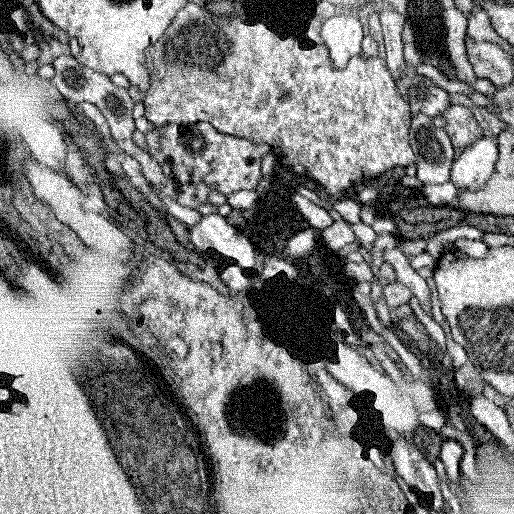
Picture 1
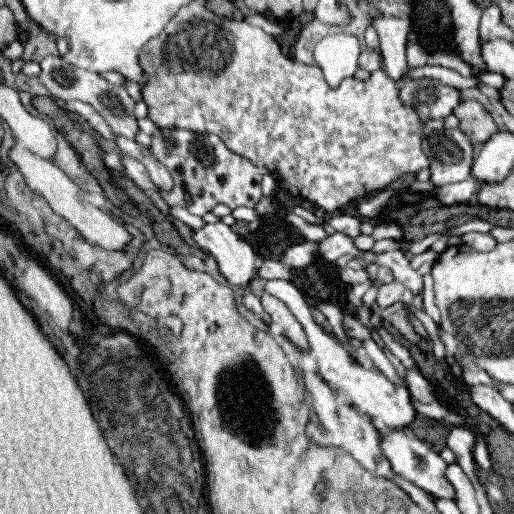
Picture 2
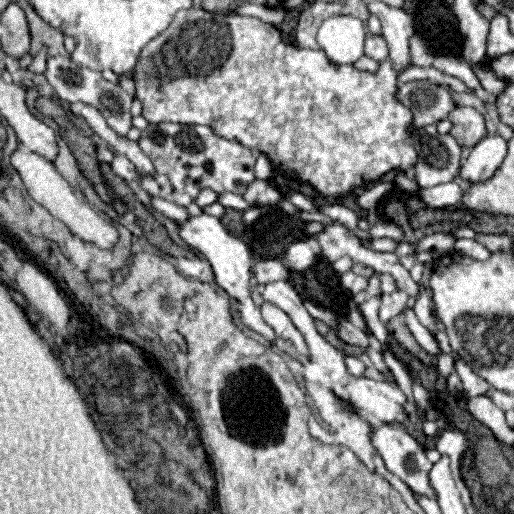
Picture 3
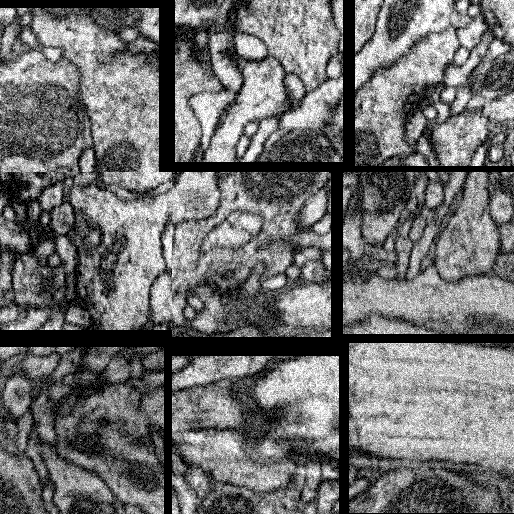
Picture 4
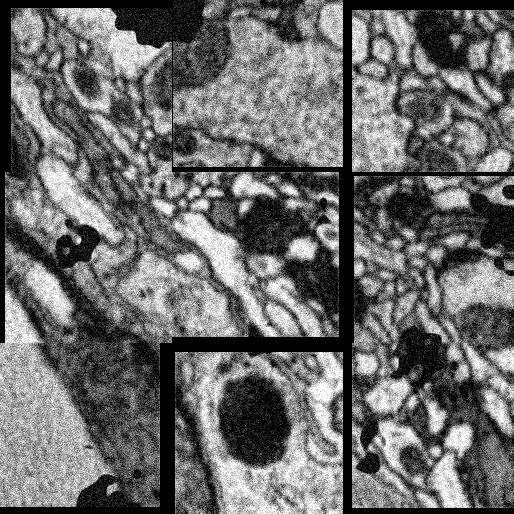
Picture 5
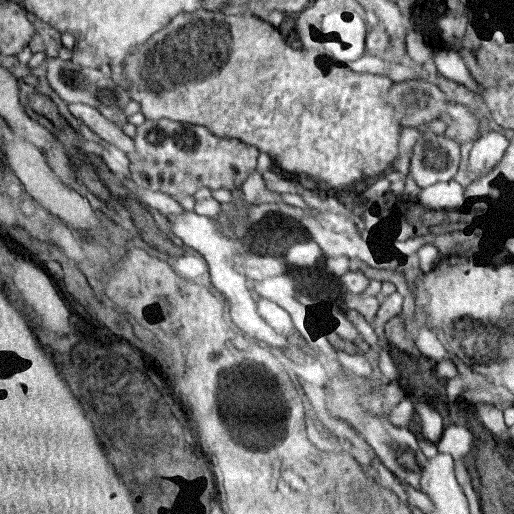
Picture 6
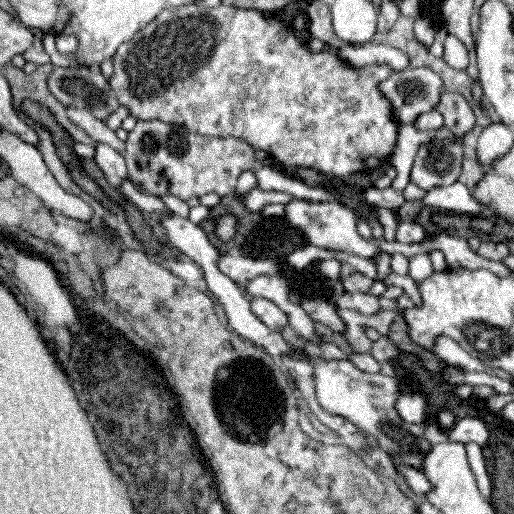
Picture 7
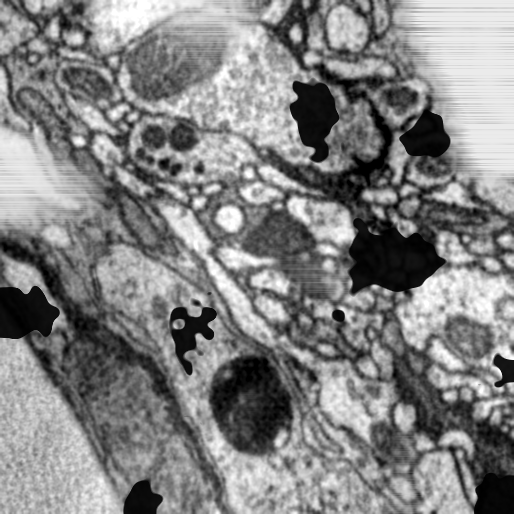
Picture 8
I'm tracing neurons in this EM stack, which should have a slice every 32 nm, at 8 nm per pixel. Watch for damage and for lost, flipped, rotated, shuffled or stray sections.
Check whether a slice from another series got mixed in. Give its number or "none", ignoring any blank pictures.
4

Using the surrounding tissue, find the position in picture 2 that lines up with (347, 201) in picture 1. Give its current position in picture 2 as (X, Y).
(345, 217)

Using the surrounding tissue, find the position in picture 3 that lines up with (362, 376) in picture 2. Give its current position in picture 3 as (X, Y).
(364, 382)

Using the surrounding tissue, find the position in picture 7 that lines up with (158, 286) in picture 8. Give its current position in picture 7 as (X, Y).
(159, 288)

